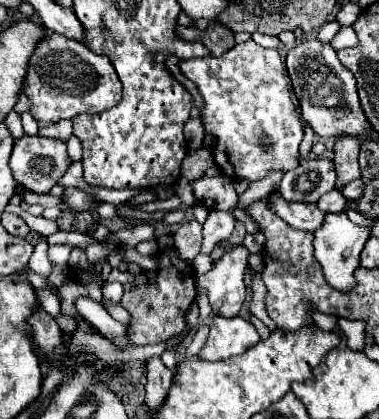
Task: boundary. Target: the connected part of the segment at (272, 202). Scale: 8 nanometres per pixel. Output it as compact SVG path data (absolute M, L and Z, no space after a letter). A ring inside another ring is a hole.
M273 191L267 195L267 205L273 213L277 213L287 225L301 229L301 231L315 231L319 225L323 225L325 213L317 205L305 205L305 203L289 203L281 197L279 191Z

